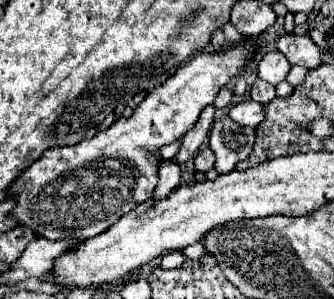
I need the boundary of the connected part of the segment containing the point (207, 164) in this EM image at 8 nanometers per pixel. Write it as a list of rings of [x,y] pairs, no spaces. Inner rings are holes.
[[[208,147],[200,149],[198,155],[194,157],[194,167],[196,167],[196,171],[202,171],[202,173],[212,169],[214,167],[214,153],[212,153],[212,149],[208,149]]]

